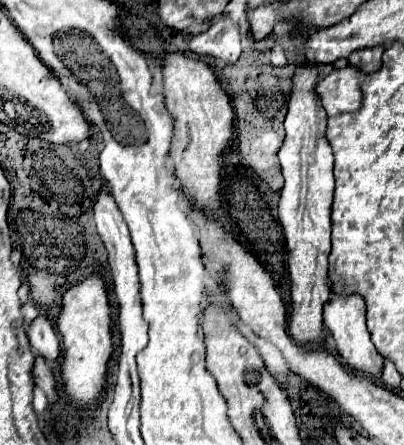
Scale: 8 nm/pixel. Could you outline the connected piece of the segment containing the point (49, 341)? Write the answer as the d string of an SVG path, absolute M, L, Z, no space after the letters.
M37 315L27 327L27 337L33 353L43 355L47 361L53 361L59 357L59 339L47 317Z

